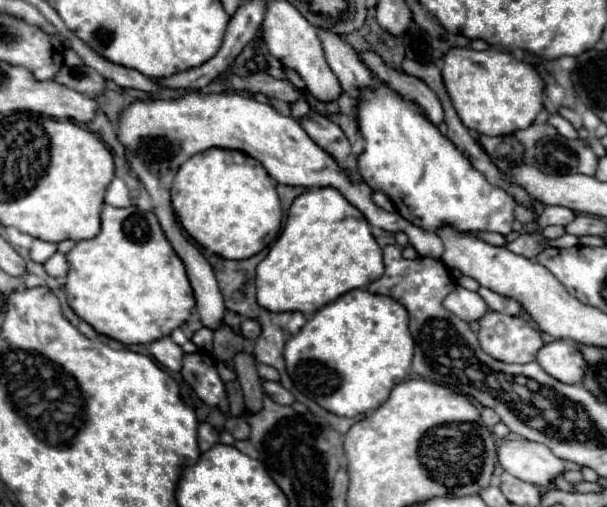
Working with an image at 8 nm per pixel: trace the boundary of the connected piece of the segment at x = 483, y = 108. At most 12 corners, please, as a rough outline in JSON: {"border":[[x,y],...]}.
{"border":[[452,49],[442,75],[462,123],[528,129],[544,79],[508,51]]}

